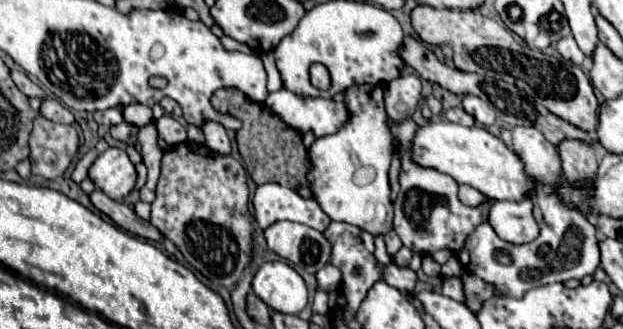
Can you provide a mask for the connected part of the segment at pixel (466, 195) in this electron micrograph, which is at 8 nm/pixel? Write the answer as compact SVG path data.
M460 184L460 200L468 206L478 206L484 200L484 196L476 188L472 188L468 184Z

